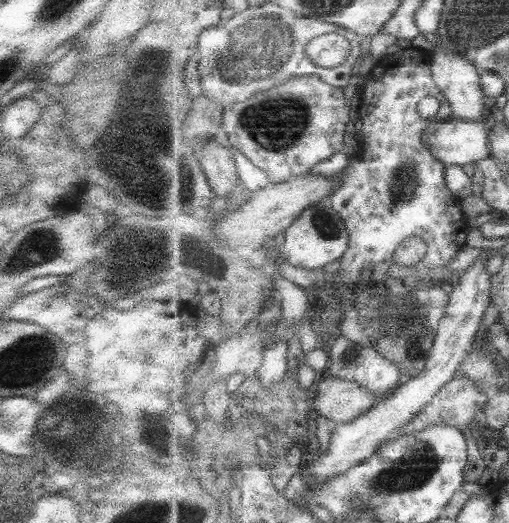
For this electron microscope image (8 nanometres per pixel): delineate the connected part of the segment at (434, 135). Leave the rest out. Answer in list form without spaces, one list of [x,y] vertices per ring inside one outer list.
[[[456,118],[433,125],[426,132],[427,146],[432,155],[448,167],[476,165],[490,160],[493,155],[490,137],[490,122],[469,122]]]

